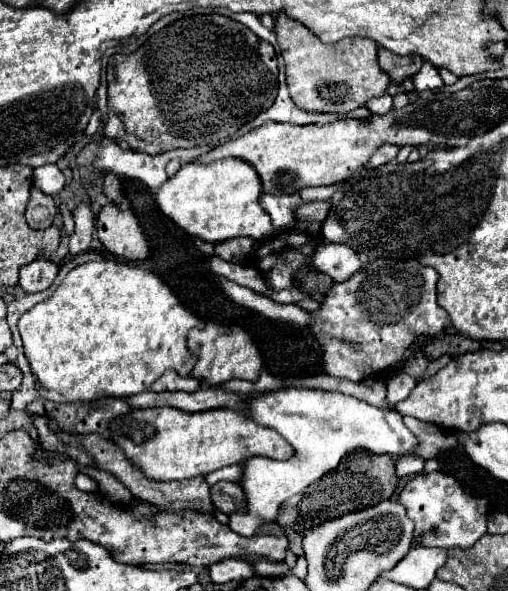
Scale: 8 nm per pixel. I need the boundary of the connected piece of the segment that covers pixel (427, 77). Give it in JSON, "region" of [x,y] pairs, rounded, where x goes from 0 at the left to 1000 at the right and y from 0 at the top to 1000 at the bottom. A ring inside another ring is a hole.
{"region":[[[843,105],[831,108],[831,118],[811,132],[819,156],[835,156],[835,152],[854,152],[854,149],[870,149],[874,139],[862,125],[862,118],[854,112],[846,112]]]}

